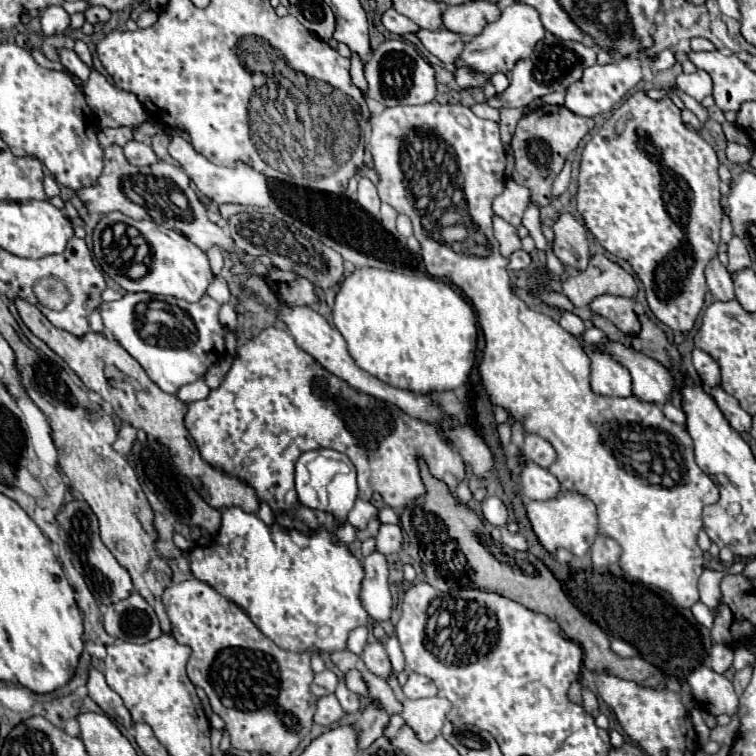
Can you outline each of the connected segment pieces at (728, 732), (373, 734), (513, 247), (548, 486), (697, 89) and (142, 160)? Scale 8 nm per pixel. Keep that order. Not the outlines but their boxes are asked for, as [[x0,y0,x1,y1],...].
[[709,714,739,744],[357,706,387,752],[493,216,521,258],[519,462,563,500],[677,70,713,102],[125,140,159,166]]

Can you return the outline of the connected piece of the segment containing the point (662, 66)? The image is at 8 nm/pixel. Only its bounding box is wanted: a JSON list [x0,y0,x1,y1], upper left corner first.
[649,50,675,72]

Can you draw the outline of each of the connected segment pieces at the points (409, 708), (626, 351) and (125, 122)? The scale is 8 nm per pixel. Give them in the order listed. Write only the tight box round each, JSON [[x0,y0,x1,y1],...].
[[387,670,451,742],[593,336,675,404],[83,68,147,128]]

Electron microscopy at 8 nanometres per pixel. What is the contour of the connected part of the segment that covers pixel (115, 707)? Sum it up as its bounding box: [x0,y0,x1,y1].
[87,670,133,728]

